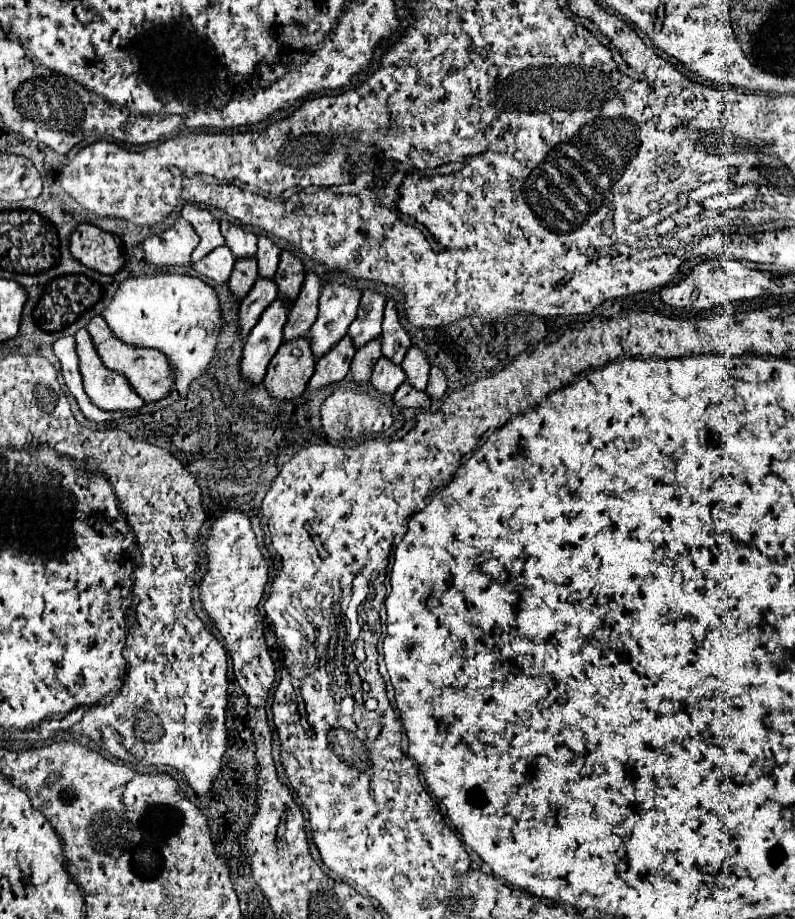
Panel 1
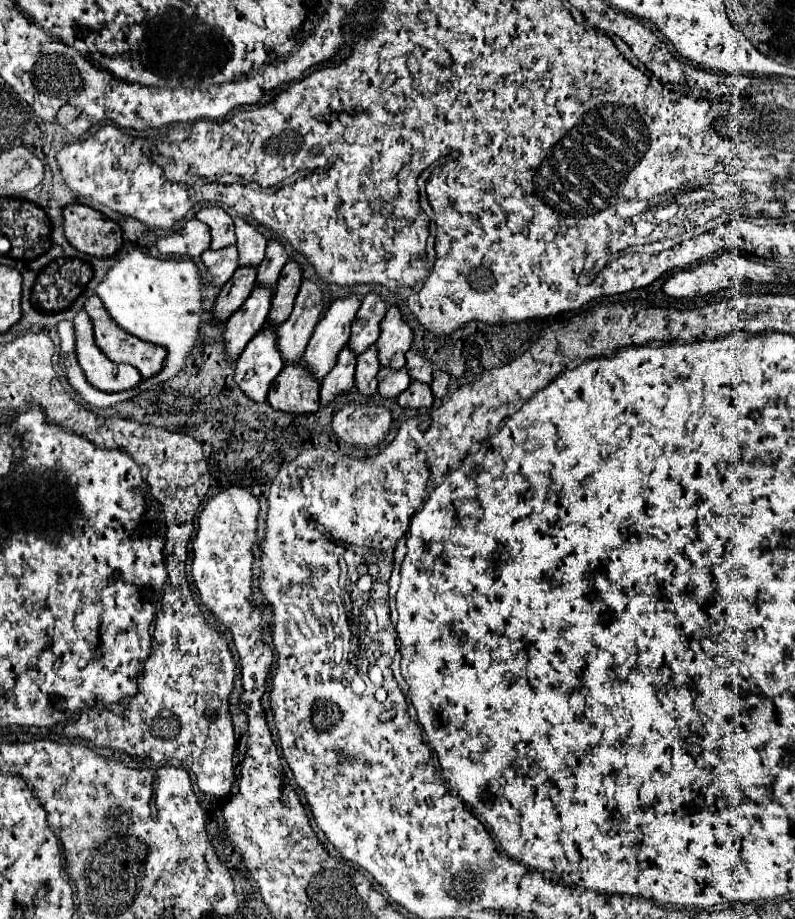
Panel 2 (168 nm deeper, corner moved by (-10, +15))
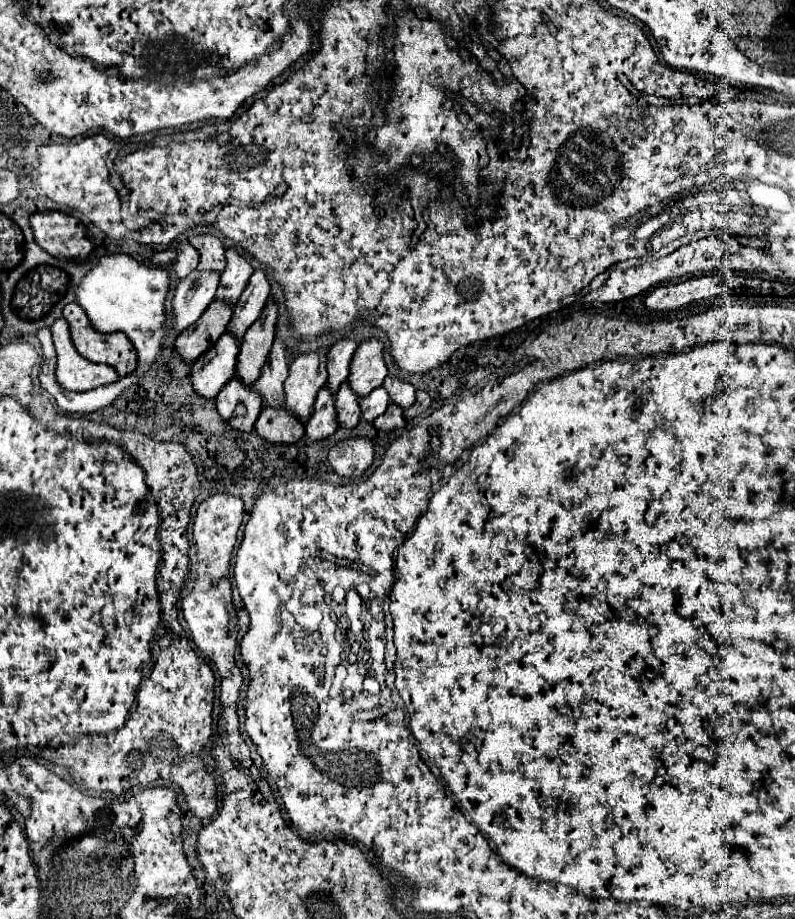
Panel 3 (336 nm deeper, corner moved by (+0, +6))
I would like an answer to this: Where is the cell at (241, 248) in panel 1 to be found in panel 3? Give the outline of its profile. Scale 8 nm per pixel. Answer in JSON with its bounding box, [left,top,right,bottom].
[216,248,254,306]

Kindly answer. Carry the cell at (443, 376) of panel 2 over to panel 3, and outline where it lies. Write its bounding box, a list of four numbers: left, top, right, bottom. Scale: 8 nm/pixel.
[404,392,432,420]

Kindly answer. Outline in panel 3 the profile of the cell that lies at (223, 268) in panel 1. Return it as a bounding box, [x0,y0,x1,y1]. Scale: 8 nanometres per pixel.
[172,270,220,332]

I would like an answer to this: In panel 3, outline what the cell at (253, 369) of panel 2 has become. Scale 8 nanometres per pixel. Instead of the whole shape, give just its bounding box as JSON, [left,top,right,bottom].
[216,378,262,432]

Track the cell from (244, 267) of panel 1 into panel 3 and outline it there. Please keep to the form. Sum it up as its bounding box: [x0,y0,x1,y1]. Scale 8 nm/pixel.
[176,300,232,362]

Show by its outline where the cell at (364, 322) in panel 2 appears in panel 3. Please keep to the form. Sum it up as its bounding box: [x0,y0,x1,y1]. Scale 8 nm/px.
[326,340,358,396]

